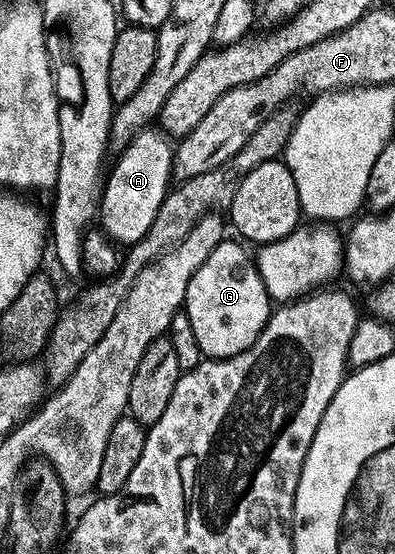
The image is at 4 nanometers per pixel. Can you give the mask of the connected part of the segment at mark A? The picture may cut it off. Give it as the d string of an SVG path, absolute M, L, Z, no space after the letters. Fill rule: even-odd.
M148 125L137 132L128 147L117 155L115 168L111 176L109 171L101 187L97 216L98 226L116 244L130 245L141 241L145 233L149 233L149 225L153 225L153 217L157 217L157 209L161 209L161 201L167 195L173 179L172 154L172 140L162 130Z

